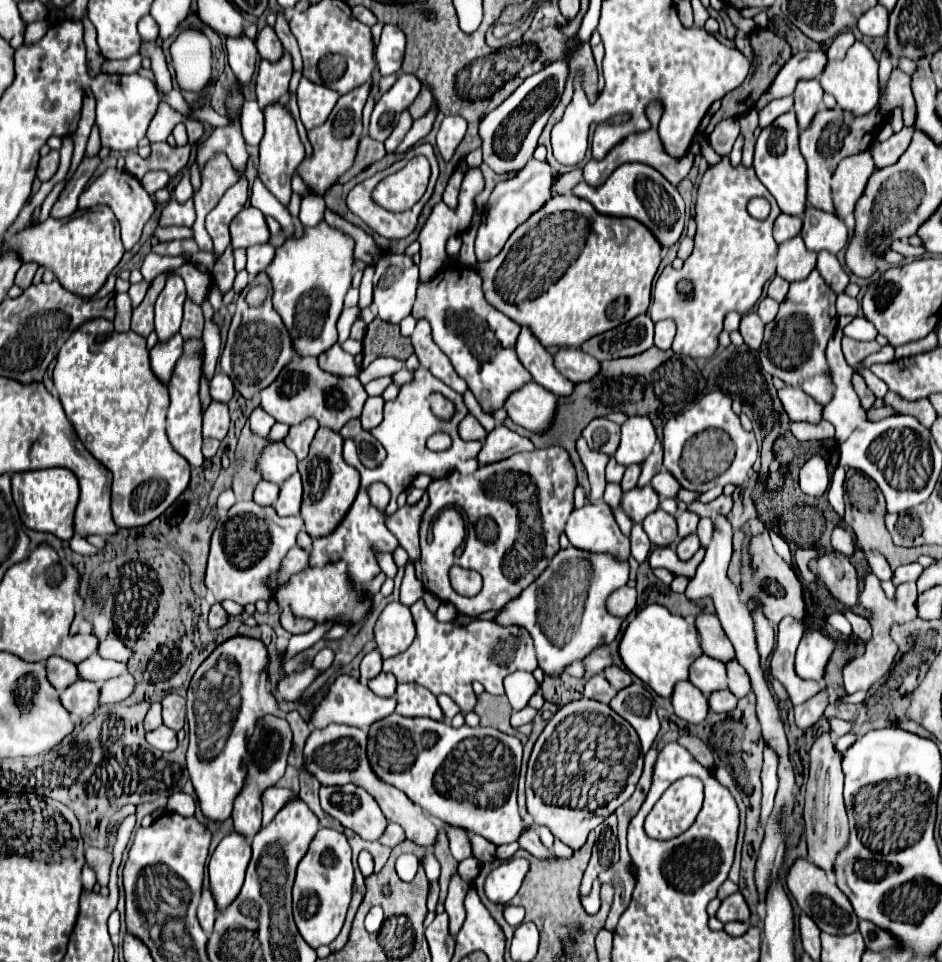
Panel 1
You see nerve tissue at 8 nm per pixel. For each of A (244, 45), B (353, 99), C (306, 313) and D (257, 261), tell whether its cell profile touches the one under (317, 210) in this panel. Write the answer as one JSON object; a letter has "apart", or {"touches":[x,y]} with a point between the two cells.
{"A":"apart","B":{"touches":[315,194]},"C":{"touches":[314,226]},"D":"apart"}

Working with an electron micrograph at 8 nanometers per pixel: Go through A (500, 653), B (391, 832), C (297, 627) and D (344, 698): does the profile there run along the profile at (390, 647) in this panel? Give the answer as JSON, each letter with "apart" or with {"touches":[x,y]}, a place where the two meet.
{"A":{"touches":[413,638]},"B":"apart","C":"apart","D":"apart"}

